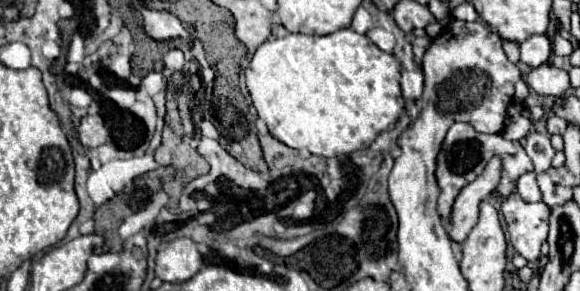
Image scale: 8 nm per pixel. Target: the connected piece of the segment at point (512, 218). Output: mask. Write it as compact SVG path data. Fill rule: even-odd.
M511 192L501 204L501 212L505 216L513 248L529 262L537 260L539 248L547 240L549 206L545 202L529 204L521 200L517 192Z

